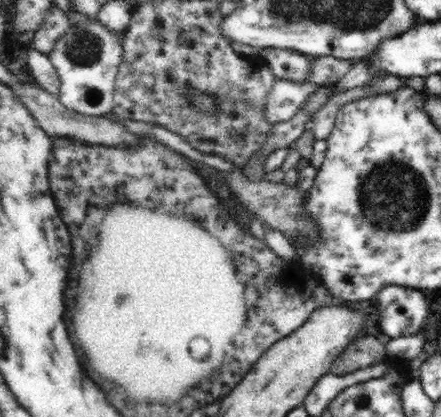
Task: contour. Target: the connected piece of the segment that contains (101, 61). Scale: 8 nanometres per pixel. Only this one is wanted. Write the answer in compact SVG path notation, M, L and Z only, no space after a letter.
M86 17L68 27L48 57L60 78L60 103L82 115L103 116L113 111L115 75L122 63L124 31L110 31L98 19Z

